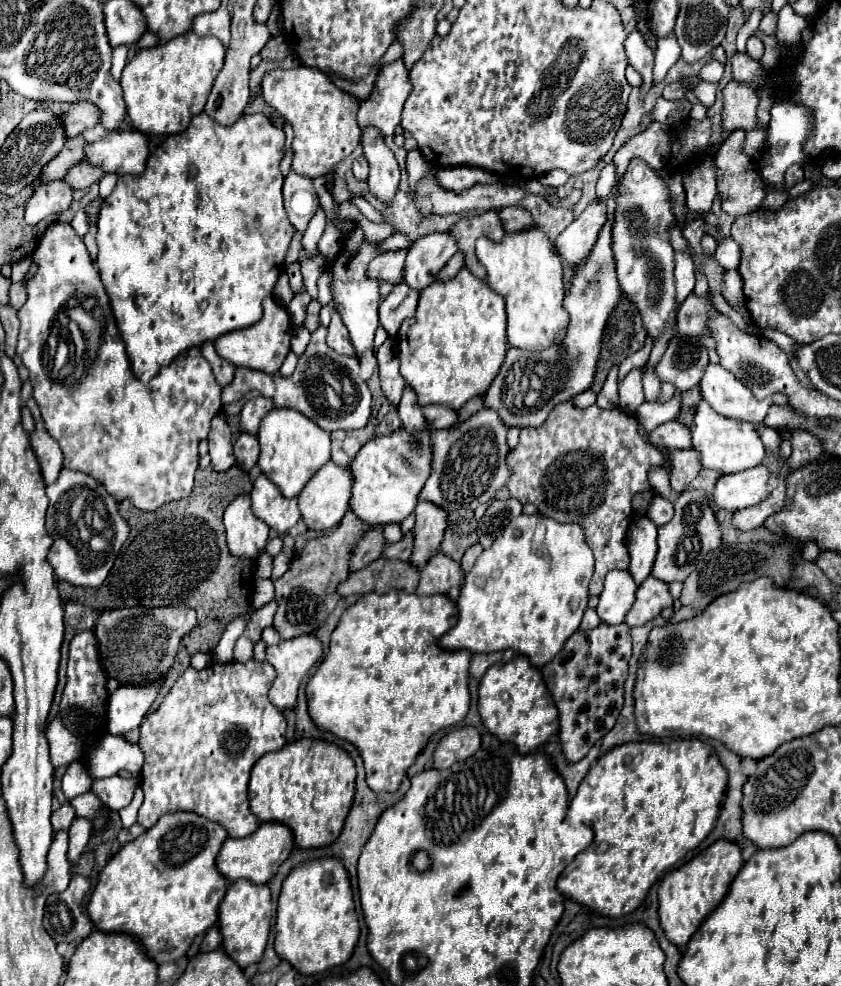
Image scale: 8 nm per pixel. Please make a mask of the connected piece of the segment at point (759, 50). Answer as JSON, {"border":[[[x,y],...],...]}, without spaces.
{"border":[[[754,35],[748,39],[748,55],[750,55],[752,59],[756,59],[756,61],[760,61],[762,55],[764,55],[764,45],[762,45],[762,41],[760,41],[758,37],[754,37]]]}

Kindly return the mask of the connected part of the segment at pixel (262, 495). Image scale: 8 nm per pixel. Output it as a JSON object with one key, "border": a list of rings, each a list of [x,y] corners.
{"border":[[[266,475],[256,477],[250,499],[252,513],[278,533],[288,533],[300,521],[298,499],[286,499]]]}

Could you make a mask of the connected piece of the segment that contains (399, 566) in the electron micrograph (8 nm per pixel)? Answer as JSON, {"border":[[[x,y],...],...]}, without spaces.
{"border":[[[376,559],[364,569],[350,573],[344,583],[338,587],[340,597],[348,595],[366,595],[366,593],[388,593],[390,589],[402,589],[414,593],[418,585],[420,571],[406,561],[388,561]]]}

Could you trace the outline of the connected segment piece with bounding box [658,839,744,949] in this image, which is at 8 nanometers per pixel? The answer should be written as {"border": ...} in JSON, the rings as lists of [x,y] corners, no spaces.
{"border":[[[720,839],[662,879],[662,883],[658,887],[660,925],[666,933],[666,937],[672,943],[676,943],[676,947],[684,949],[686,943],[690,941],[690,937],[702,925],[702,921],[720,905],[720,901],[728,893],[730,883],[742,869],[742,865],[744,865],[744,861],[742,861],[738,843]]]}

